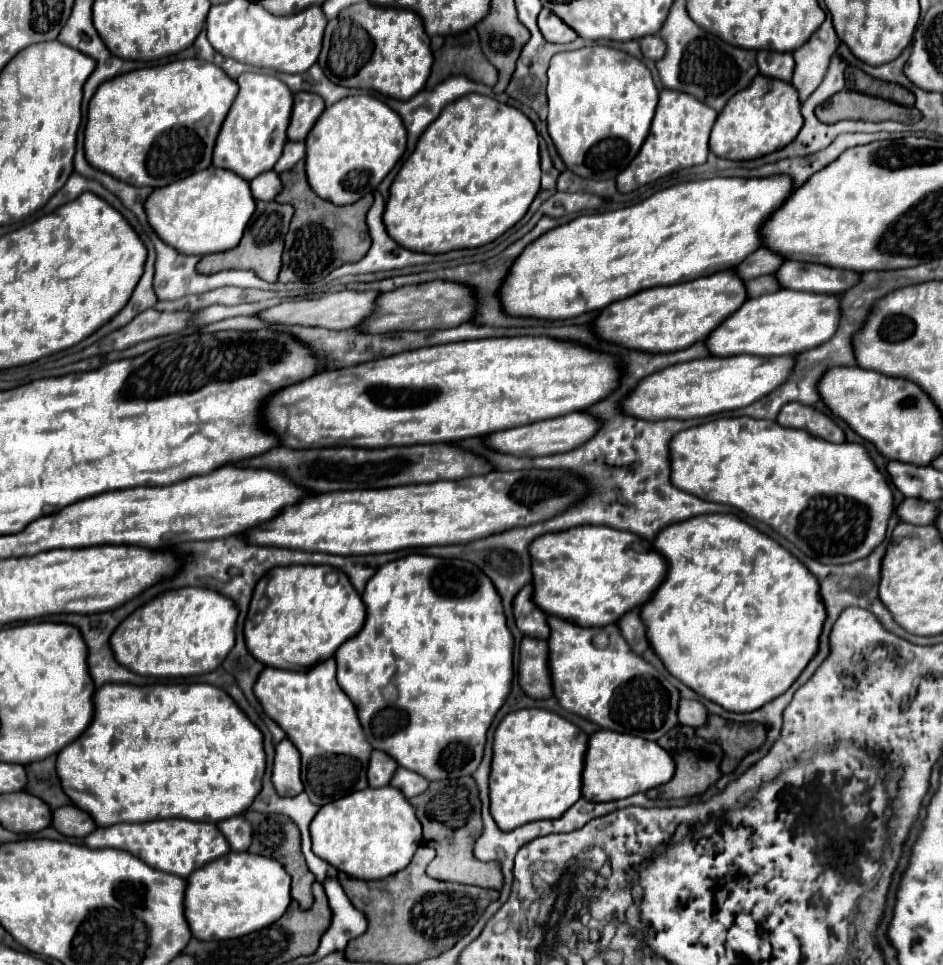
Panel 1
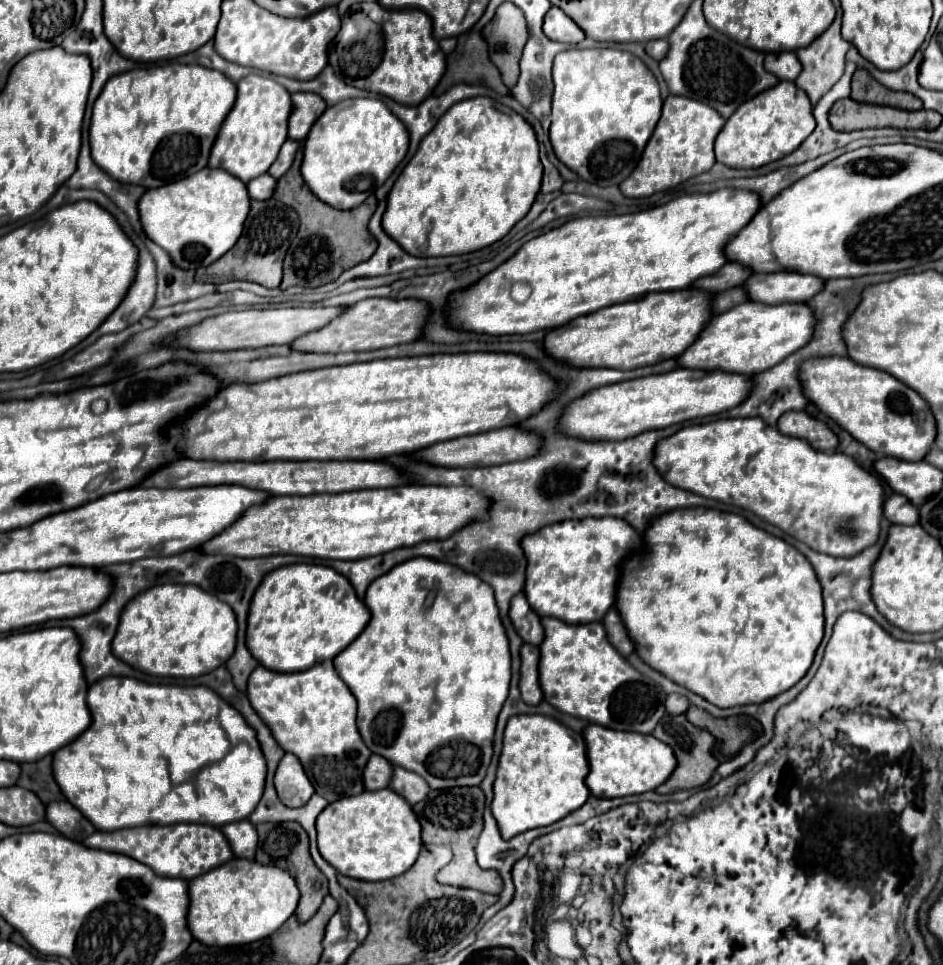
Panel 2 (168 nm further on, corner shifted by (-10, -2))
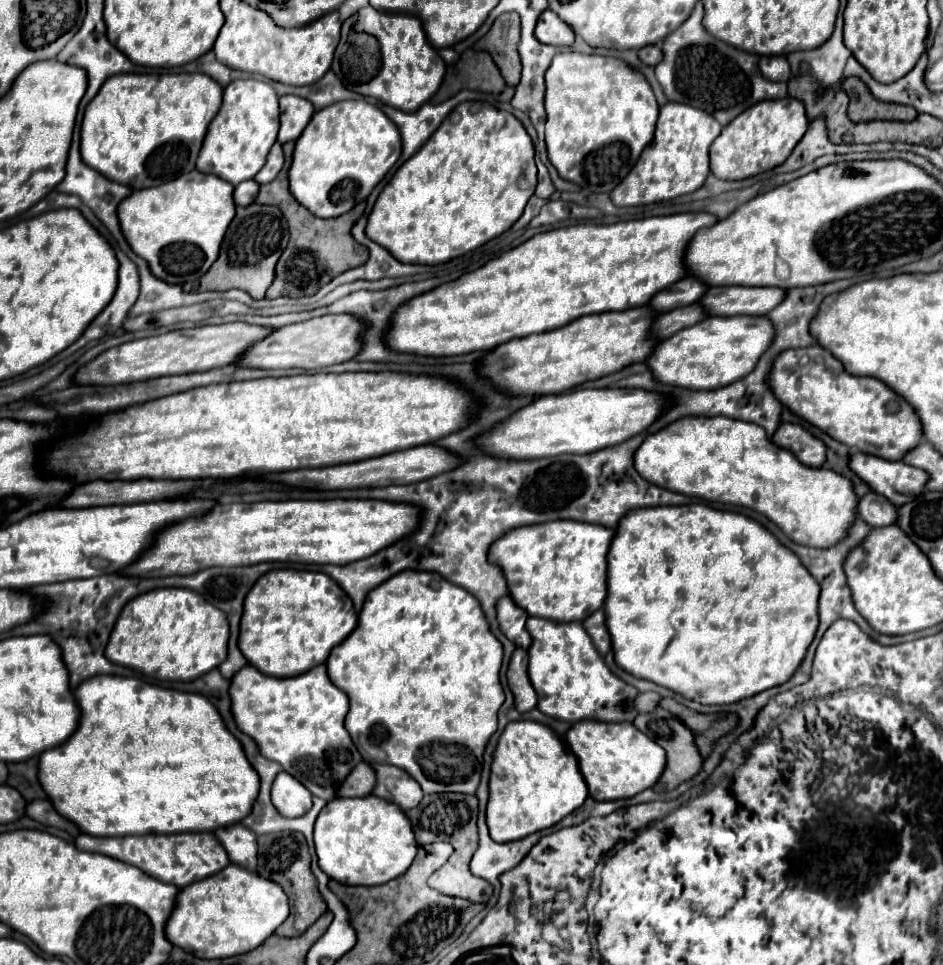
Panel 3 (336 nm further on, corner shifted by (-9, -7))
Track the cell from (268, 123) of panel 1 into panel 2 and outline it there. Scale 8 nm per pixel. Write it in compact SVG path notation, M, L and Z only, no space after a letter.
M254 73L242 79L238 83L238 99L230 111L230 117L224 119L222 131L212 147L208 167L220 167L244 183L264 175L278 157L282 143L288 139L290 111L290 93L280 83Z

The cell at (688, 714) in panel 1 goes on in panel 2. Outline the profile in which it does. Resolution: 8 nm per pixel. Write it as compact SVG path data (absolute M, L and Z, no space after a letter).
M668 695L666 707L668 707L668 713L672 715L684 715L690 709L690 699L684 695Z

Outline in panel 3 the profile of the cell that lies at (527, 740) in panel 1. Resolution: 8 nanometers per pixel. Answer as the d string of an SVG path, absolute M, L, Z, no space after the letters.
M533 720L509 722L493 752L491 776L489 776L489 802L487 802L487 826L495 842L521 840L533 832L545 830L557 824L561 818L577 810L587 798L587 784L579 772L577 758L567 754L563 740L549 728Z

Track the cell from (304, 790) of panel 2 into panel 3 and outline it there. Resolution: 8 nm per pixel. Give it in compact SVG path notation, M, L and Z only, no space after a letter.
M279 772L271 788L271 802L281 816L299 818L311 808L311 794L291 774Z

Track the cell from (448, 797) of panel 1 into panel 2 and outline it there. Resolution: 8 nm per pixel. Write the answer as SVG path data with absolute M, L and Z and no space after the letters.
M452 787L442 791L430 791L428 797L422 803L414 805L412 809L418 815L418 821L422 823L424 843L448 845L454 853L452 861L436 875L440 883L500 895L502 877L498 875L498 871L480 869L474 859L474 843L482 833L482 813L484 813L484 793L480 787Z

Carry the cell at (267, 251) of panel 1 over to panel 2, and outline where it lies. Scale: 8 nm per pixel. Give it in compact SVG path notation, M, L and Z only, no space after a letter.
M276 199L268 201L252 201L246 227L238 243L222 255L216 263L208 267L198 269L198 281L206 283L224 283L230 279L246 279L246 281L256 281L264 287L280 287L282 283L282 259L286 257L286 251L290 247L292 235L298 231L298 213L284 205L278 203Z

